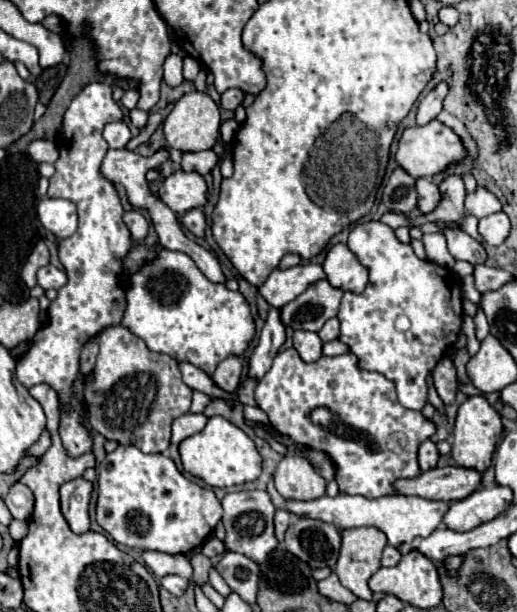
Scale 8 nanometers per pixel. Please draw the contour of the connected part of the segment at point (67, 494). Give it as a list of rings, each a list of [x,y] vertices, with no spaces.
[[[80,479],[68,481],[60,489],[60,503],[62,513],[74,533],[86,533],[90,531],[90,497],[92,497],[92,483]]]

